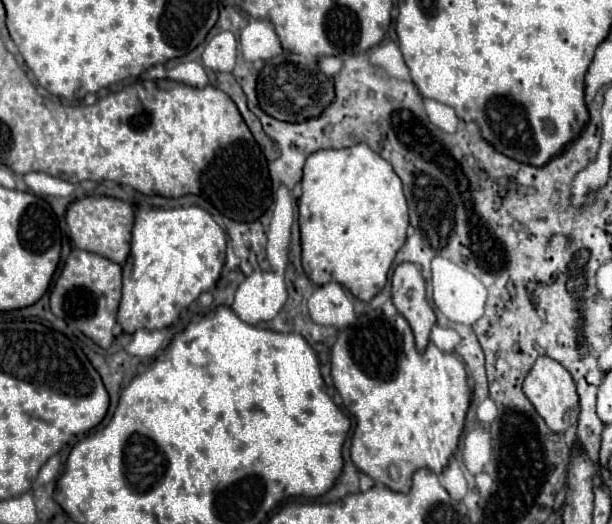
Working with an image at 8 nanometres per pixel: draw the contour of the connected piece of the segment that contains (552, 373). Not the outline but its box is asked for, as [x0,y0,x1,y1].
[523,356,581,432]

